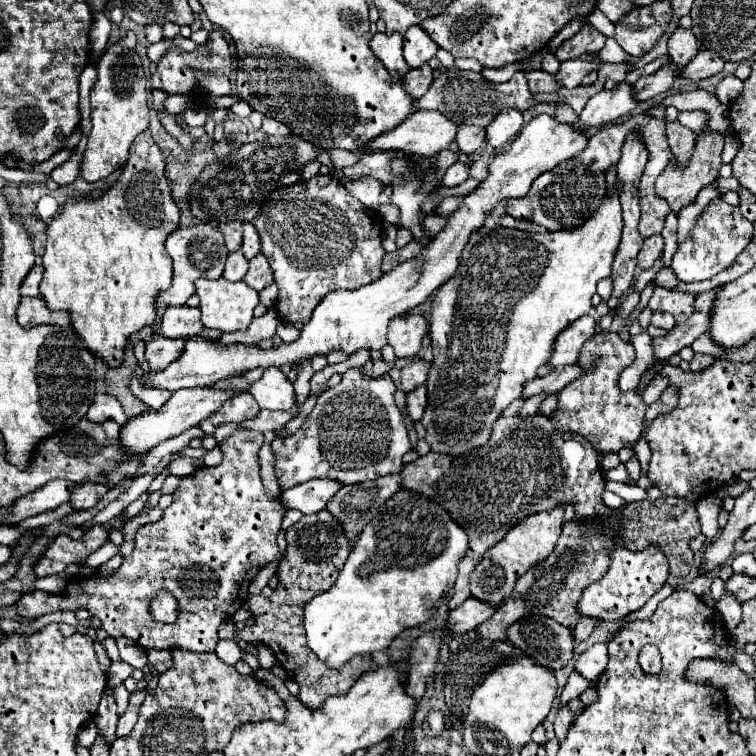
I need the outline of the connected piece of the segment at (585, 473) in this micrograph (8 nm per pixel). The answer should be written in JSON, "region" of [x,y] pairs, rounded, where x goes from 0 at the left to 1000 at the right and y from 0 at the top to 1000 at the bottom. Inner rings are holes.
{"region":[[[704,548],[696,553],[659,553],[648,585],[638,590],[638,595],[616,601],[616,606],[590,606],[587,601],[569,598],[532,616],[529,646],[587,667],[587,675],[601,680],[601,690],[619,706],[619,730],[606,749],[608,759],[590,815],[622,791],[619,762],[640,730],[661,717],[690,685],[754,664],[762,669],[762,685],[804,680],[796,664],[799,627],[791,606],[794,601],[783,585],[767,574],[738,571],[728,550]],[[690,675],[696,675],[696,680],[690,680]]]}

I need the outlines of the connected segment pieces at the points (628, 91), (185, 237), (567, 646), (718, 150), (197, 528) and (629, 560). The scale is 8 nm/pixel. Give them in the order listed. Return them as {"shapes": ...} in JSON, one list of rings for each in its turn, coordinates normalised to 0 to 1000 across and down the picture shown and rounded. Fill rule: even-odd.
{"shapes":[[[[820,108],[810,119],[796,119],[791,124],[786,124],[775,135],[775,140],[767,151],[767,159],[757,167],[762,172],[772,175],[775,167],[791,167],[791,164],[807,161],[817,153],[833,151],[841,140],[847,140],[847,135],[841,132],[839,114],[833,108]]],[[[267,294],[259,299],[249,299],[249,302],[233,302],[220,315],[220,333],[230,341],[230,370],[222,384],[209,386],[206,392],[206,397],[220,405],[246,402],[246,397],[259,386],[257,373],[262,368],[291,368],[296,360],[299,339],[302,339],[291,304],[278,294]]],[[[701,812],[672,831],[672,847],[709,873],[712,878],[738,886],[746,884],[759,865],[754,831],[725,815]]],[[[931,172],[923,177],[921,183],[921,193],[918,193],[918,201],[910,212],[907,220],[902,217],[892,217],[886,214],[878,228],[870,233],[868,238],[868,254],[870,259],[881,262],[889,280],[897,280],[902,272],[918,267],[921,257],[939,241],[944,241],[950,235],[950,225],[955,220],[955,212],[952,212],[952,204],[955,204],[955,193],[958,193],[958,183],[952,175],[939,175],[939,172]]],[[[312,569],[312,574],[291,590],[296,595],[294,611],[286,619],[262,619],[257,627],[246,630],[228,653],[230,664],[217,675],[214,685],[183,701],[180,725],[164,738],[156,754],[148,759],[130,757],[108,767],[116,778],[111,780],[108,775],[108,783],[101,788],[56,780],[29,786],[24,794],[24,812],[45,820],[63,810],[111,804],[132,817],[135,831],[146,841],[172,844],[193,860],[241,854],[251,862],[283,862],[288,828],[304,820],[325,796],[328,772],[341,754],[373,738],[365,709],[376,680],[368,661],[354,659],[347,646],[339,611],[347,585],[349,577],[344,571]],[[294,706],[302,706],[302,712]],[[212,778],[222,778],[238,796],[238,817],[230,825],[206,823],[193,810],[198,791]]],[[[815,722],[810,733],[810,749],[788,772],[772,780],[765,807],[772,815],[791,820],[817,820],[833,810],[847,807],[884,767],[884,741],[868,722],[860,722],[849,730],[833,730],[825,722]]]]}

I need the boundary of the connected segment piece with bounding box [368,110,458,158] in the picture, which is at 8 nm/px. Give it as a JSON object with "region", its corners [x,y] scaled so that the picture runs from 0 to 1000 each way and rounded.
{"region":[[[548,146],[548,156],[540,156],[532,167],[516,172],[516,177],[497,183],[487,198],[532,198],[571,209],[603,185],[603,175],[606,164],[587,151],[577,146]]]}

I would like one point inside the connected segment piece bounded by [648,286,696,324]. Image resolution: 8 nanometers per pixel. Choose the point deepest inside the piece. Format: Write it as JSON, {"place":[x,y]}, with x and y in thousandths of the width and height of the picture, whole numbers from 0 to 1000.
{"place":[901,403]}

